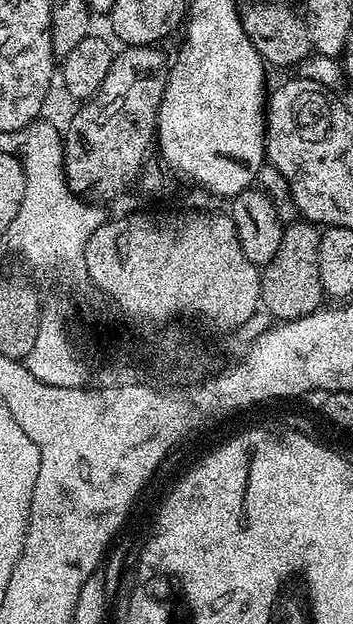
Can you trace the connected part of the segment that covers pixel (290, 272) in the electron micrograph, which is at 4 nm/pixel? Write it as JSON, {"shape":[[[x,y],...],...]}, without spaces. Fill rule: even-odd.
{"shape":[[[292,222],[282,234],[282,246],[278,254],[263,265],[260,274],[260,303],[263,311],[276,316],[277,321],[297,320],[306,314],[317,311],[325,299],[322,278],[318,274],[318,246],[321,229],[311,222]]]}

